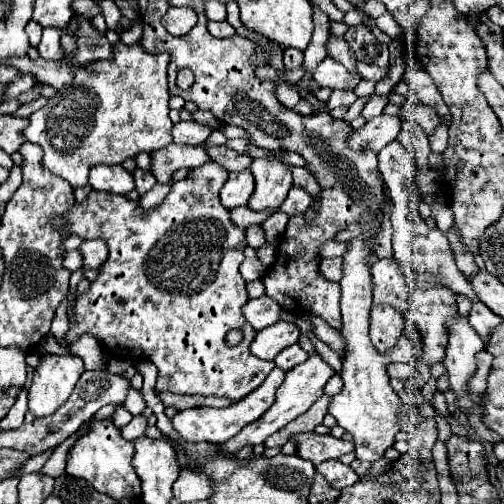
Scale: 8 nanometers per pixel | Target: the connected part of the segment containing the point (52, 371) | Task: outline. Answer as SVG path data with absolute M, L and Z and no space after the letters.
M46 354L34 372L32 386L28 388L30 412L34 416L54 414L64 404L64 398L72 392L72 386L84 372L84 362L72 354Z

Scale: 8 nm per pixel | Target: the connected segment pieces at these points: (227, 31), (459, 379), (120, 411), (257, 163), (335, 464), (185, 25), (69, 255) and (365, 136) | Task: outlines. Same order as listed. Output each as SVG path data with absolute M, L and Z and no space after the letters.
M224 20L224 22L208 22L208 32L214 38L230 38L234 36L234 28Z
M456 316L446 320L448 328L448 362L444 358L444 366L450 374L450 388L460 398L466 396L466 382L476 370L476 354L484 348L482 338L472 330L466 316Z
M123 404L117 405L112 415L113 423L118 428L124 428L133 418L133 415L124 407Z
M270 152L268 158L254 158L250 170L256 176L256 190L248 206L252 210L278 208L292 188L290 164L280 160L276 152Z
M326 460L326 462L318 464L316 470L318 470L318 472L328 480L328 484L330 484L332 488L336 488L336 490L342 490L342 488L352 486L352 484L358 482L358 474L356 474L350 466L342 464L340 460Z
M170 8L164 18L162 18L162 26L172 34L172 36L184 36L188 34L194 26L196 26L196 12L192 8Z
M78 250L66 252L66 254L64 254L64 260L62 260L62 266L64 266L66 270L70 270L70 272L80 270L80 268L82 268L82 256L80 256L80 252L78 252Z
M380 114L376 118L370 118L360 130L352 130L352 134L346 140L346 146L352 150L372 150L378 154L398 136L398 130L400 130L398 116Z

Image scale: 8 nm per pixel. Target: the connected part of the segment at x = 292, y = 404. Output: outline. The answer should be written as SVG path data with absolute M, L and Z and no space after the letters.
M318 352L310 354L308 360L306 360L304 364L298 364L296 368L292 368L292 370L286 374L282 386L280 386L278 392L276 392L276 402L264 412L264 416L258 418L256 422L248 424L248 426L244 426L242 432L238 432L232 440L224 442L224 444L222 444L224 450L236 454L236 452L238 452L242 446L246 446L246 444L256 446L256 444L264 442L270 434L278 432L282 426L286 426L288 422L292 422L294 418L298 418L300 414L304 414L304 412L306 412L306 410L308 410L308 408L310 408L310 406L312 406L312 404L324 394L322 388L324 388L324 384L328 382L328 378L330 378L332 374L334 374L334 370L332 370L332 368L320 358Z

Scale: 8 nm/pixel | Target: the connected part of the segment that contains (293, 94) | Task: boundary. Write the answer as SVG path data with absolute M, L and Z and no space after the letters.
M280 82L280 84L278 84L276 96L278 96L278 100L280 100L286 108L294 108L294 106L298 104L298 100L300 100L298 92L296 92L290 84L286 84L286 82Z

